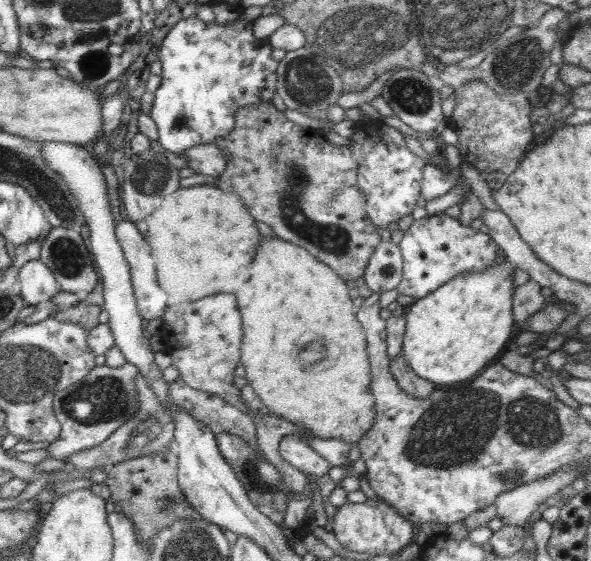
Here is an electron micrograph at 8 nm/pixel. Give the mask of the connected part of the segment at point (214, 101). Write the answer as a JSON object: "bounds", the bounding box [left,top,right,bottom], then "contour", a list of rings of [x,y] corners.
{"bounds":[149,16,278,154],"contour":[[[191,16],[177,22],[158,48],[161,62],[161,86],[155,92],[153,108],[149,115],[157,127],[156,138],[164,150],[181,154],[200,142],[210,142],[225,136],[235,124],[236,112],[247,105],[272,101],[276,93],[276,70],[278,61],[271,57],[272,45],[267,39],[257,40],[252,24],[237,22],[232,26],[216,23],[206,24]]]}

